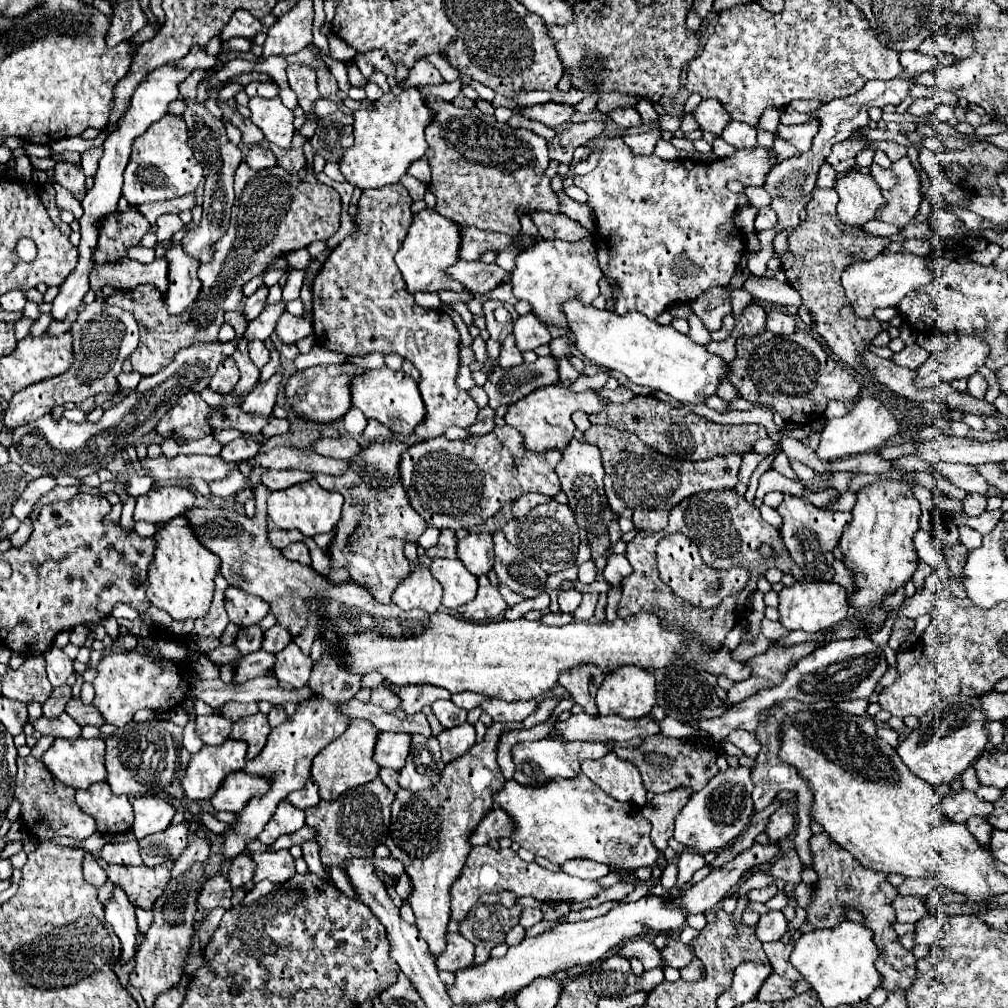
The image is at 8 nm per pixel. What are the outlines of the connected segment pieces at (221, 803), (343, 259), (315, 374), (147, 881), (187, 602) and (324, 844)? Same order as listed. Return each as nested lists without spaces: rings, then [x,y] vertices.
[[[235,771],[223,781],[223,787],[219,787],[219,793],[213,797],[215,811],[233,811],[239,813],[247,807],[247,803],[255,797],[263,797],[271,789],[269,777],[259,775],[247,775],[245,771]]]
[[[401,183],[385,185],[383,189],[367,189],[363,191],[359,199],[359,213],[355,217],[359,225],[359,235],[347,237],[341,241],[339,247],[333,249],[333,253],[327,257],[325,265],[317,273],[313,281],[313,331],[317,337],[317,343],[343,355],[369,355],[373,351],[379,351],[381,355],[397,353],[403,359],[411,361],[419,373],[419,389],[421,397],[427,405],[427,421],[423,425],[417,425],[415,433],[419,439],[435,439],[441,437],[447,427],[459,425],[459,427],[471,427],[477,421],[479,407],[475,401],[467,395],[467,391],[457,389],[455,377],[459,369],[459,331],[455,329],[453,319],[441,311],[441,309],[425,309],[419,307],[413,301],[413,295],[405,289],[405,281],[397,269],[395,255],[403,243],[403,237],[407,237],[407,229],[411,225],[413,213],[411,213],[411,197],[407,189],[403,189]]]
[[[353,363],[319,365],[319,367],[309,367],[309,369],[297,371],[289,377],[289,381],[285,385],[287,401],[299,415],[303,415],[311,421],[331,423],[349,411],[349,407],[351,407],[351,381],[361,373],[367,373],[367,369],[353,365]]]
[[[167,861],[157,867],[107,865],[105,871],[109,881],[121,887],[135,907],[149,911],[159,893],[163,893],[163,885],[167,885],[167,881],[171,879],[171,867],[173,863]]]
[[[181,517],[171,519],[163,531],[155,533],[155,539],[157,539],[155,559],[149,567],[149,589],[147,589],[149,601],[155,607],[167,611],[175,621],[207,617],[215,589],[213,581],[219,571],[221,559],[203,545],[199,545],[189,525]]]
[[[377,777],[373,783],[359,785],[355,789],[345,791],[335,801],[319,801],[319,805],[305,809],[307,827],[315,829],[315,841],[321,847],[321,863],[323,867],[339,867],[347,869],[347,861],[355,857],[373,857],[375,845],[385,843],[387,825],[391,821],[391,805],[395,793],[391,793],[383,781]]]

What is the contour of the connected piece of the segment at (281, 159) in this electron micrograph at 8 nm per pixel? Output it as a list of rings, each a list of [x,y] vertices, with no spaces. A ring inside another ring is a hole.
[[[295,135],[293,137],[293,143],[291,143],[291,149],[279,149],[277,145],[271,145],[271,151],[275,153],[277,157],[277,163],[279,167],[283,167],[285,171],[289,173],[299,173],[303,167],[305,167],[305,155],[303,155],[303,145],[307,143],[309,139],[303,137],[303,135]]]

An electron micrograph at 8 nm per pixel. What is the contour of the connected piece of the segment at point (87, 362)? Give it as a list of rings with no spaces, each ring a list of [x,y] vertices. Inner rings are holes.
[[[91,303],[87,305],[77,321],[71,327],[73,333],[73,351],[75,351],[75,365],[59,377],[33,383],[21,391],[17,391],[11,401],[9,409],[5,413],[5,427],[15,429],[27,421],[33,421],[45,413],[51,413],[55,405],[65,405],[69,401],[81,403],[87,397],[93,397],[97,393],[117,393],[119,383],[117,377],[121,375],[121,363],[133,353],[133,349],[139,343],[139,327],[135,317],[131,313],[107,305],[107,303]]]

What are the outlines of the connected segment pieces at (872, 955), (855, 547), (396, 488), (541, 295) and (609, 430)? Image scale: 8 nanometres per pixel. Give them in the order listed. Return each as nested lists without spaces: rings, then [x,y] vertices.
[[[843,921],[831,929],[815,929],[813,933],[805,933],[791,953],[793,967],[811,983],[811,987],[817,991],[819,1001],[825,1007],[839,1007],[839,1005],[857,1005],[859,1001],[865,1001],[883,981],[883,975],[875,969],[875,961],[879,957],[879,947],[873,941],[873,931],[865,925]]]
[[[879,477],[877,483],[859,489],[851,515],[853,521],[845,527],[839,549],[845,555],[845,565],[855,573],[857,579],[857,593],[851,597],[853,607],[869,609],[875,601],[885,599],[889,593],[901,589],[917,571],[913,533],[919,529],[921,507],[913,495],[911,483]]]
[[[389,439],[373,441],[349,459],[349,467],[341,475],[313,473],[313,479],[329,491],[339,491],[345,497],[343,517],[335,527],[335,537],[329,545],[331,569],[347,569],[349,581],[365,587],[379,603],[389,605],[397,585],[411,575],[409,559],[403,549],[407,543],[417,543],[417,537],[427,529],[425,519],[411,507],[407,489],[401,481],[401,455],[409,449],[407,443]]]
[[[591,237],[575,243],[541,239],[531,249],[517,255],[515,269],[511,275],[511,287],[517,299],[527,301],[531,305],[531,313],[543,325],[553,325],[571,331],[563,313],[563,303],[573,297],[579,297],[583,305],[593,303],[593,299],[599,295],[599,279],[601,269],[597,263],[595,243]]]
[[[591,425],[585,431],[585,439],[601,449],[605,493],[611,509],[619,517],[633,521],[633,525],[641,531],[663,531],[671,509],[699,491],[721,491],[737,485],[737,471],[741,465],[739,455],[711,457],[707,461],[675,461],[673,457],[641,443],[633,433],[607,425]]]

